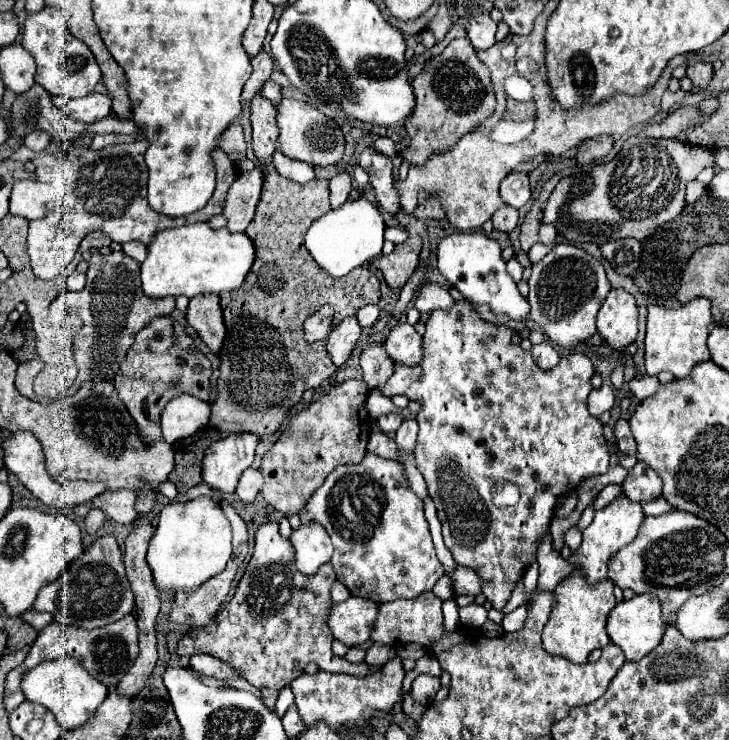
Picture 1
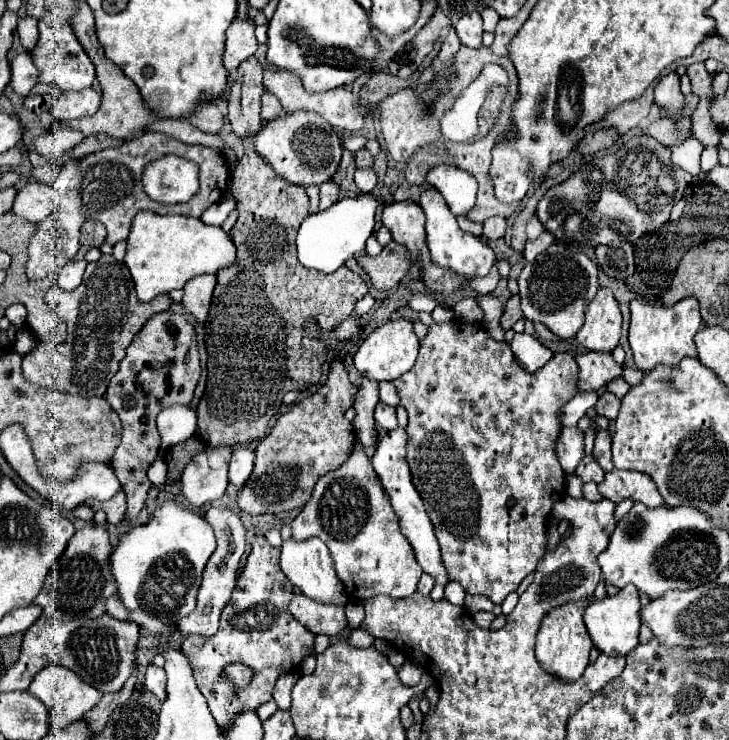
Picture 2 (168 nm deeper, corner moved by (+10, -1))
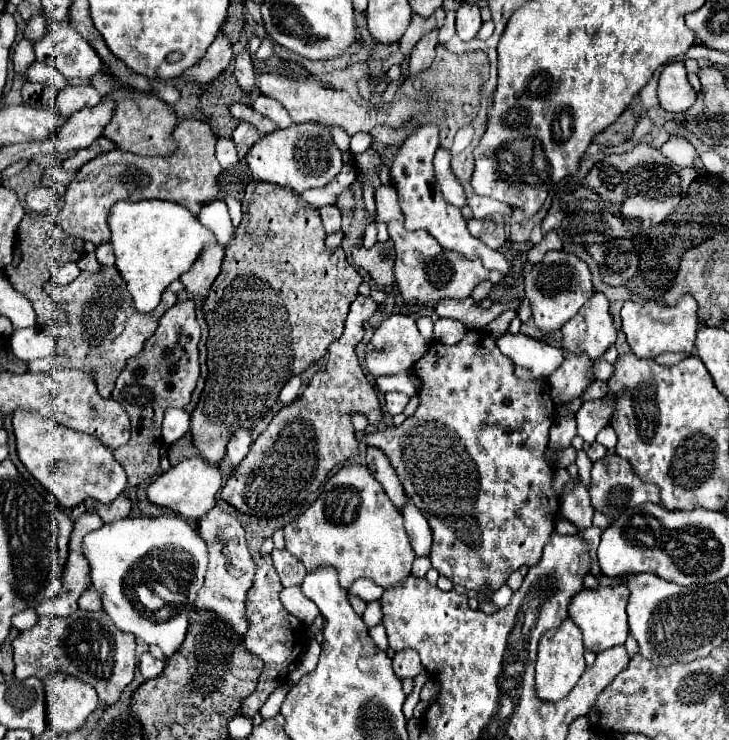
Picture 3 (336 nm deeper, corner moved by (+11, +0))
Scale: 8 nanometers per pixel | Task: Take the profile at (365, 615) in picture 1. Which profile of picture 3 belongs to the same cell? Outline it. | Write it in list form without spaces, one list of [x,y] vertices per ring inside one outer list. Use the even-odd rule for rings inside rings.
[[[287,587],[287,589],[283,589],[281,591],[281,603],[283,603],[283,607],[291,615],[295,615],[305,625],[313,623],[321,615],[317,605],[313,605],[313,601],[303,595],[301,587]]]

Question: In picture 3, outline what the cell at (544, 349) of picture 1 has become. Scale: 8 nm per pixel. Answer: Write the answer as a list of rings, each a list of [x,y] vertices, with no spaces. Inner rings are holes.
[[[523,333],[501,335],[497,339],[497,347],[505,357],[513,361],[517,377],[521,379],[547,379],[563,363],[561,349],[555,349]]]

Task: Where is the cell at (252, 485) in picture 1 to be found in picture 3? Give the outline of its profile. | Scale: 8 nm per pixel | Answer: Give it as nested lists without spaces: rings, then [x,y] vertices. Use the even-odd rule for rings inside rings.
[[[235,431],[233,439],[227,445],[227,457],[231,461],[231,467],[237,467],[249,453],[251,445],[251,431]]]

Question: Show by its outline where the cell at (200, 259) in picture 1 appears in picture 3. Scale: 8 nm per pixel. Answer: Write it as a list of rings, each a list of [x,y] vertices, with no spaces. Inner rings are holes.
[[[137,201],[137,203],[115,203],[113,211],[109,215],[109,229],[111,229],[111,245],[115,249],[115,267],[119,269],[119,273],[123,275],[129,293],[133,295],[133,303],[137,307],[137,311],[141,313],[149,313],[159,305],[161,293],[173,283],[177,281],[183,273],[187,273],[191,269],[191,265],[199,259],[199,255],[209,247],[215,245],[217,239],[211,235],[209,229],[205,229],[199,219],[189,213],[185,207],[181,207],[179,203],[173,201]]]

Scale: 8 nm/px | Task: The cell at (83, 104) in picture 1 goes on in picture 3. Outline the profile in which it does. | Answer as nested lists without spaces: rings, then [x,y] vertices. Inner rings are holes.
[[[77,85],[77,87],[65,87],[57,93],[57,111],[61,117],[69,117],[79,109],[95,107],[101,103],[101,95],[91,85]]]

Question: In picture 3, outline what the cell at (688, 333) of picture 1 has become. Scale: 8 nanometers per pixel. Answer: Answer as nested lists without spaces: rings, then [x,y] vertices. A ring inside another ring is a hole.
[[[685,295],[677,301],[675,307],[657,305],[655,301],[625,301],[621,309],[623,333],[627,335],[627,343],[631,351],[639,359],[655,359],[667,351],[693,353],[695,349],[695,333],[699,329],[697,319],[697,301],[691,295]]]

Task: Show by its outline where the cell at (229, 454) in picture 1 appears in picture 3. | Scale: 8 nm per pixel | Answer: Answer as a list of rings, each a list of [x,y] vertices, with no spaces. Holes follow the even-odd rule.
[[[203,457],[185,459],[179,465],[171,467],[163,475],[159,475],[149,487],[147,487],[147,499],[155,505],[169,507],[175,513],[181,513],[189,519],[199,519],[215,505],[215,495],[223,487],[223,477],[217,463],[207,463]]]

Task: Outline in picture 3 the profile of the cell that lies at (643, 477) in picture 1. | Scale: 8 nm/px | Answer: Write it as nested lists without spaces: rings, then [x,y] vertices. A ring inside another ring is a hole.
[[[609,453],[609,455],[605,455],[605,459],[599,459],[597,463],[593,463],[589,493],[591,493],[591,505],[595,507],[595,511],[607,513],[611,517],[617,517],[621,511],[625,511],[625,507],[637,507],[647,501],[661,503],[659,487],[653,483],[647,483],[647,481],[641,481],[633,473],[633,467],[615,453]]]

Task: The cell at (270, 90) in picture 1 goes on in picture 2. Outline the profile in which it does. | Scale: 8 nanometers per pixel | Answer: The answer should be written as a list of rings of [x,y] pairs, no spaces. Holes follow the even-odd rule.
[[[264,92],[264,94],[262,94],[262,118],[264,118],[266,122],[270,122],[270,120],[278,118],[278,114],[282,114],[282,112],[284,112],[284,108],[282,108],[280,100],[278,100],[274,94]]]

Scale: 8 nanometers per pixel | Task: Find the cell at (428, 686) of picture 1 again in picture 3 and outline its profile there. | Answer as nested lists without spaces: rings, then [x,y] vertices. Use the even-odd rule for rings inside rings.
[[[403,649],[403,651],[395,653],[395,657],[393,657],[393,669],[395,669],[395,675],[399,679],[415,679],[423,671],[423,665],[419,661],[417,651]]]

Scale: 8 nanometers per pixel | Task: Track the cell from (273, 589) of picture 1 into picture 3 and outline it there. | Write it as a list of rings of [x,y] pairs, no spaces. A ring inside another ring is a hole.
[[[269,553],[261,555],[261,559],[259,559],[255,569],[257,571],[255,571],[255,577],[253,577],[253,585],[247,591],[247,603],[245,603],[249,629],[243,635],[243,645],[245,645],[245,649],[249,653],[261,657],[265,667],[263,667],[263,673],[259,677],[257,689],[249,697],[245,697],[241,701],[241,705],[239,705],[239,709],[237,709],[237,715],[243,715],[243,717],[253,717],[259,711],[259,707],[265,703],[265,699],[277,687],[281,687],[287,681],[289,665],[293,661],[297,661],[299,655],[305,649],[305,627],[295,617],[289,619],[289,613],[285,611],[285,607],[279,601],[279,593],[281,593],[283,585],[279,581],[279,575],[277,575],[277,569],[273,565],[271,555]]]

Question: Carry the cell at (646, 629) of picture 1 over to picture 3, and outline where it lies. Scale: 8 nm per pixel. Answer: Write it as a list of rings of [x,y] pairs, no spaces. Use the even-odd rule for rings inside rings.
[[[599,585],[597,589],[583,589],[581,593],[575,595],[573,605],[569,607],[569,617],[583,631],[585,649],[589,649],[593,653],[601,653],[605,649],[625,643],[625,639],[629,635],[627,603],[629,603],[629,589],[625,585],[619,585],[619,587]]]

